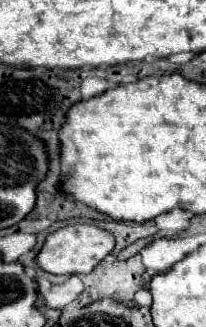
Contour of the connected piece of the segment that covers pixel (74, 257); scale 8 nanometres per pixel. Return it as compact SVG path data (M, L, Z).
M73 224L73 226L61 228L45 238L43 248L35 256L35 264L49 274L87 274L113 250L113 246L115 246L115 240L109 232L105 232L97 226Z

